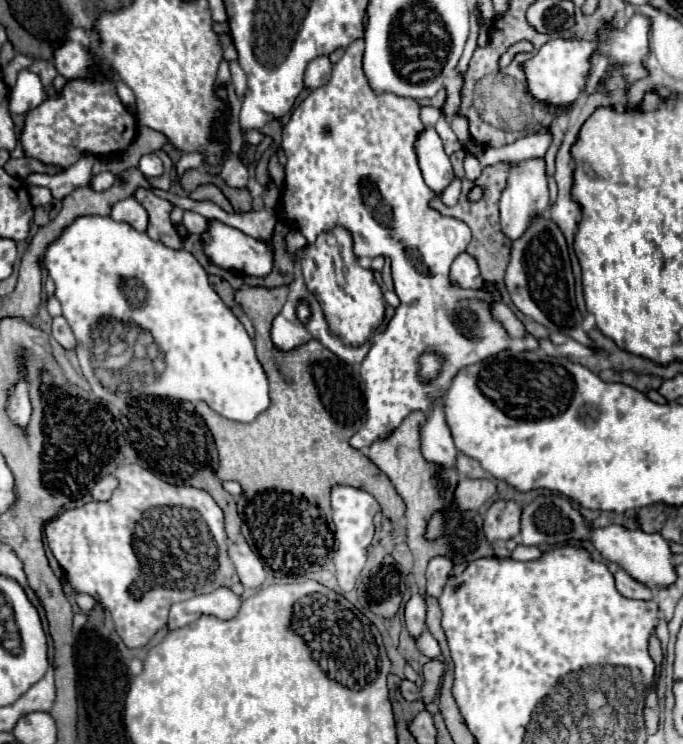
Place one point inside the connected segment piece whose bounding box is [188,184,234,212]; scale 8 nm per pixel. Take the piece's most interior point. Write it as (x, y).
(210, 192)

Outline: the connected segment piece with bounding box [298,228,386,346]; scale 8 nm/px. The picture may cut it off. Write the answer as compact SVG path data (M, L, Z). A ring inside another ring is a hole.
M344 228L324 232L312 246L302 250L298 260L302 264L306 288L320 302L330 332L346 346L364 344L370 334L384 322L386 300L374 280L372 270L366 270L358 264L358 258L352 252L352 236Z

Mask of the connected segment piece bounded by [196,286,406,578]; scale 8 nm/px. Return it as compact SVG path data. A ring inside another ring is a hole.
M246 286L240 288L234 298L254 324L256 352L270 380L272 404L266 412L262 412L254 422L248 424L226 422L226 418L218 416L212 408L208 408L206 402L198 402L196 408L198 414L206 420L206 426L210 428L218 448L220 464L216 476L220 480L234 480L242 486L242 494L246 498L246 506L242 512L244 536L248 538L248 542L254 546L254 550L260 554L260 558L272 572L276 572L278 576L298 578L304 576L312 566L324 562L332 552L334 534L328 528L328 518L330 518L328 498L330 498L330 488L334 484L350 484L354 488L362 488L370 492L378 500L382 514L392 522L404 516L406 506L404 500L394 490L390 478L384 472L380 472L378 466L364 452L358 452L348 444L350 436L358 432L358 428L362 428L362 420L366 420L364 394L362 394L364 384L356 376L356 372L314 338L294 350L278 350L274 346L270 338L270 326L272 320L280 314L282 306L286 304L288 286L278 286L278 288Z

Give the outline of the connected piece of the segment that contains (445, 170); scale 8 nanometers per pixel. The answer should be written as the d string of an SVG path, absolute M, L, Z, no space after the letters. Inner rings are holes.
M426 128L422 136L418 136L416 152L426 184L436 194L442 194L444 188L454 180L454 170L442 148L442 140L434 128Z

